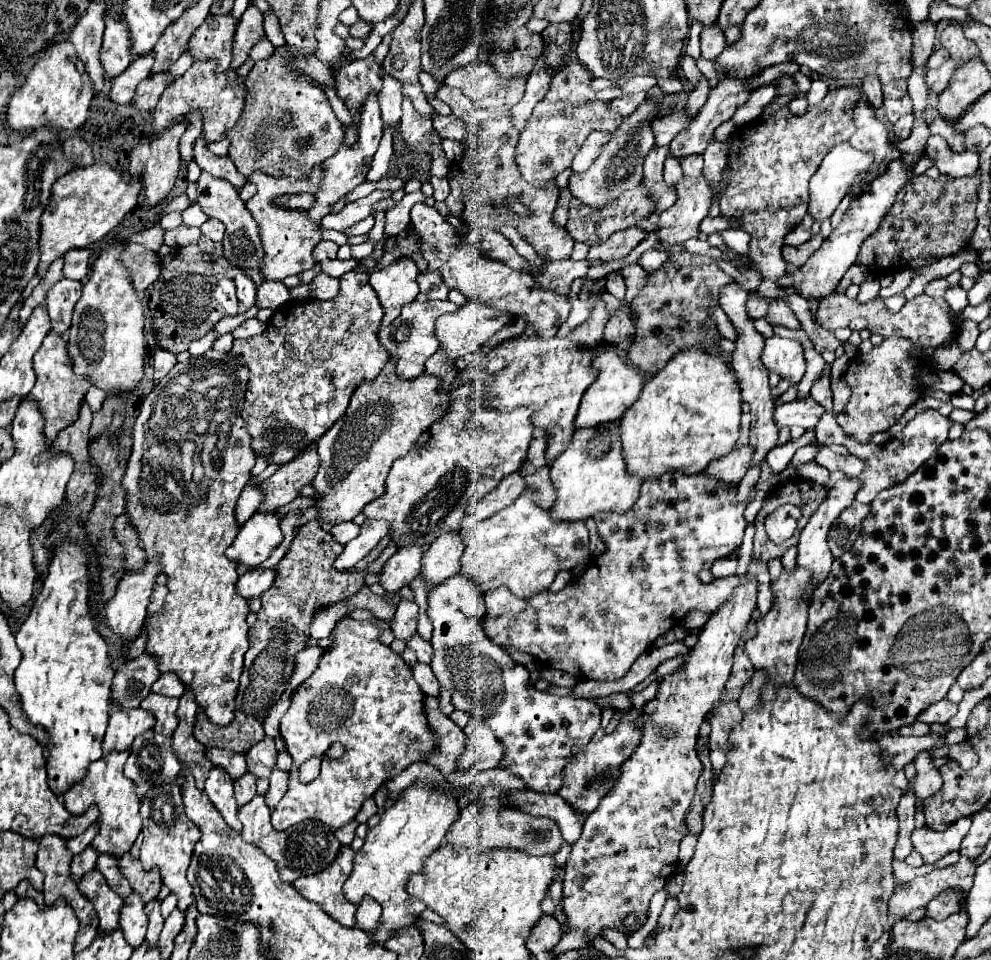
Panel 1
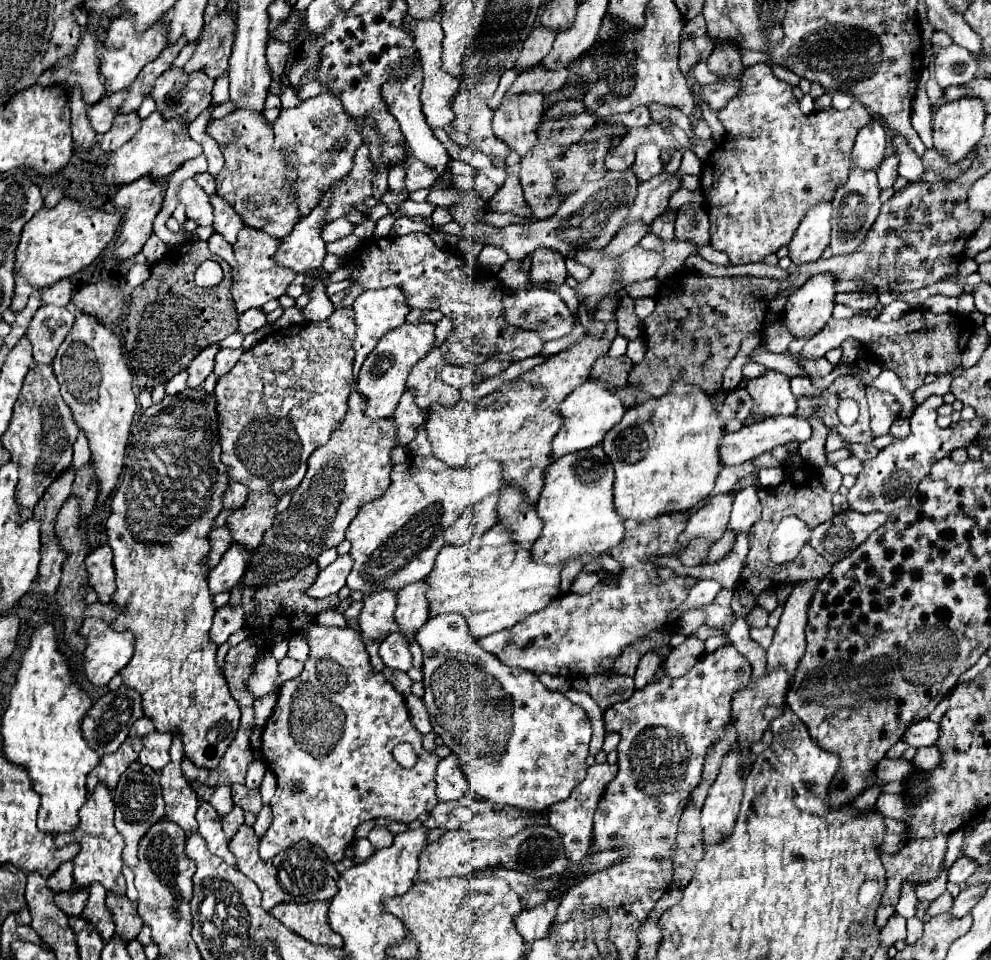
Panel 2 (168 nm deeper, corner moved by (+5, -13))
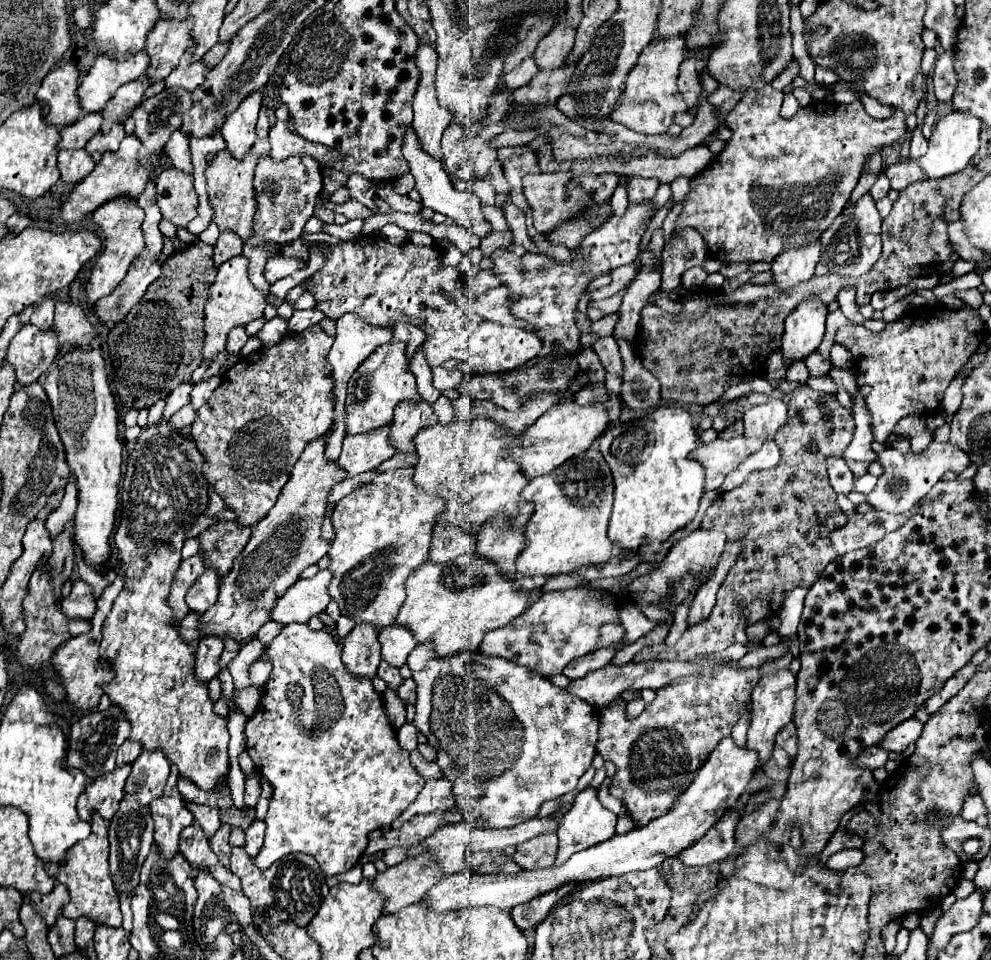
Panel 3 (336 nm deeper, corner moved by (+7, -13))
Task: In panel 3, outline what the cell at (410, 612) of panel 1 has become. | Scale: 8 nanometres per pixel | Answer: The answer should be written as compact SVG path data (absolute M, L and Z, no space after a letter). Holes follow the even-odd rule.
M383 662L379 666L379 670L377 670L377 676L381 680L385 680L387 688L391 688L391 690L397 690L403 684L403 678L399 674L399 668L387 668L387 664L383 664Z

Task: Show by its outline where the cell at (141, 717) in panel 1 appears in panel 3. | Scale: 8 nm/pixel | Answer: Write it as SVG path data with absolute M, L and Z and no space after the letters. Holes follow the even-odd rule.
M129 766L115 768L111 774L101 776L99 780L95 780L95 784L87 786L87 790L85 790L87 804L81 804L77 810L79 818L83 822L91 822L95 812L99 812L103 816L103 820L107 820L107 822L117 814L129 770L131 770Z

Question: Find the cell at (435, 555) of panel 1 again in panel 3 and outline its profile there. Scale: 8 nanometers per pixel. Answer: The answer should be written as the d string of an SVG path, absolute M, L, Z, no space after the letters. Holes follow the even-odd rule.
M391 624L379 634L379 644L381 644L381 660L385 660L389 666L401 668L407 662L409 652L417 646L415 638L407 632L407 628L395 628Z

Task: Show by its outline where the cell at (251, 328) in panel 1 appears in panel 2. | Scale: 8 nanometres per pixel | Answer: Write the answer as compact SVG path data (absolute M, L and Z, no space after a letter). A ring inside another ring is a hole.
M221 348L215 356L215 368L213 368L217 372L217 376L229 372L229 368L233 368L233 364L241 358L243 352L245 352L243 348L235 348L235 350L233 348Z

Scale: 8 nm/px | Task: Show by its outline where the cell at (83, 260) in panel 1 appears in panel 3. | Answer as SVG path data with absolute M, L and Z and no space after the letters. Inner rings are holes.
M43 298L43 302L41 302L41 304L35 308L35 312L31 314L29 324L37 326L39 330L51 328L51 322L53 322L53 310L55 310L53 298Z

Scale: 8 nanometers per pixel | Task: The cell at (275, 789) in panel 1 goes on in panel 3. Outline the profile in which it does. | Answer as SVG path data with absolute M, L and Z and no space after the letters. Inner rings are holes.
M255 820L247 830L245 830L245 852L255 858L263 846L263 834L265 834L265 824L261 820Z

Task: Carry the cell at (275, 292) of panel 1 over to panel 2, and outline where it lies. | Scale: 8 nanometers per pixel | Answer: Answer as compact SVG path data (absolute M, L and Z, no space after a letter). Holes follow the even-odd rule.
M251 308L249 312L241 314L241 318L239 318L239 332L241 334L251 334L251 332L259 330L265 324L267 324L267 314L261 308Z

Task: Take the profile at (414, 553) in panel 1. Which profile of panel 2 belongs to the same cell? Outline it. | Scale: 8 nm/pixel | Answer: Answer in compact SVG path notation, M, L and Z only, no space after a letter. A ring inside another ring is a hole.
M379 590L371 592L363 598L365 608L359 616L359 628L363 642L375 638L383 640L389 632L397 632L399 626L395 622L397 608L397 592L395 590Z

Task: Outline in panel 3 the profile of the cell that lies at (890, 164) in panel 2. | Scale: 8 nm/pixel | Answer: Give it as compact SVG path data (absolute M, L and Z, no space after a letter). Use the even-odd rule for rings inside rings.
M879 174L879 178L877 178L877 182L873 184L873 188L871 188L871 196L873 196L873 200L877 202L877 200L881 200L881 198L885 198L887 196L887 192L889 192L889 182L885 180L885 176L883 174Z

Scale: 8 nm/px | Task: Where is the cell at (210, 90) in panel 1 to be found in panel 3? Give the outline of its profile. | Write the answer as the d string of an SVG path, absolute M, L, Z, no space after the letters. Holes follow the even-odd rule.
M125 136L115 152L105 152L103 158L95 164L95 170L89 176L85 176L79 184L75 184L75 188L71 190L69 198L61 208L61 222L63 224L79 222L95 208L103 206L107 200L115 200L119 196L137 198L143 192L147 178L151 176L151 172L143 172L143 168L139 168L139 162L135 160L135 154L139 152L137 148L139 148L139 140L135 140L135 136Z

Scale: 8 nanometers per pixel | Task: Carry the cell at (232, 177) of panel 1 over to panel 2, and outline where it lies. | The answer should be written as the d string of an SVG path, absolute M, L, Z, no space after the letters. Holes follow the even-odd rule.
M217 192L211 194L209 198L211 198L211 204L215 208L215 216L217 216L217 224L213 224L215 226L215 232L219 232L221 236L225 236L225 240L229 244L233 244L235 238L237 238L237 232L243 226L241 216L235 212L233 204L227 202L225 198L221 198Z

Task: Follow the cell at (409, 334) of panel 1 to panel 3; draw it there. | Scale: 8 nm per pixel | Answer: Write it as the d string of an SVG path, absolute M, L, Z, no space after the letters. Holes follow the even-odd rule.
M387 342L377 348L361 366L359 372L347 384L345 400L345 434L365 434L387 426L393 420L393 410L399 402L419 402L421 396L415 388L415 376L407 370L407 358L403 352L403 342Z

